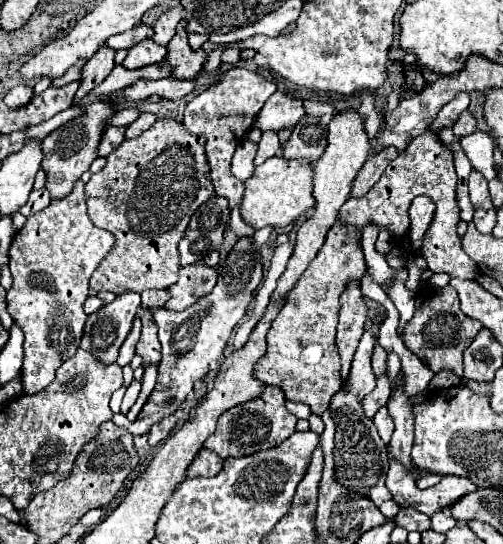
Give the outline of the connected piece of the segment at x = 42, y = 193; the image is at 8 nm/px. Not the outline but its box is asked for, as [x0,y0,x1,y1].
[19,187,49,217]

